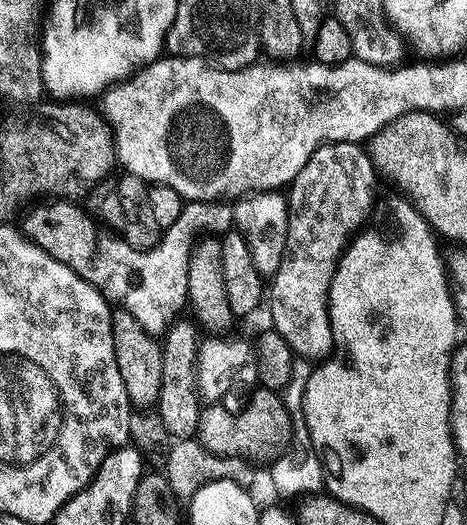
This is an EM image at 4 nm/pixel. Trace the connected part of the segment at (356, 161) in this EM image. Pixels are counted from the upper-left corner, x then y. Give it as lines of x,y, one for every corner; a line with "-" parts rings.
321,143
302,165
286,191
288,232
286,249
276,274
270,279
268,307
272,310
271,326
290,345
293,356
320,361
331,352
332,326
328,323
328,286
336,271
336,263
353,233
359,232
372,207
372,185
376,175
372,158
359,143

